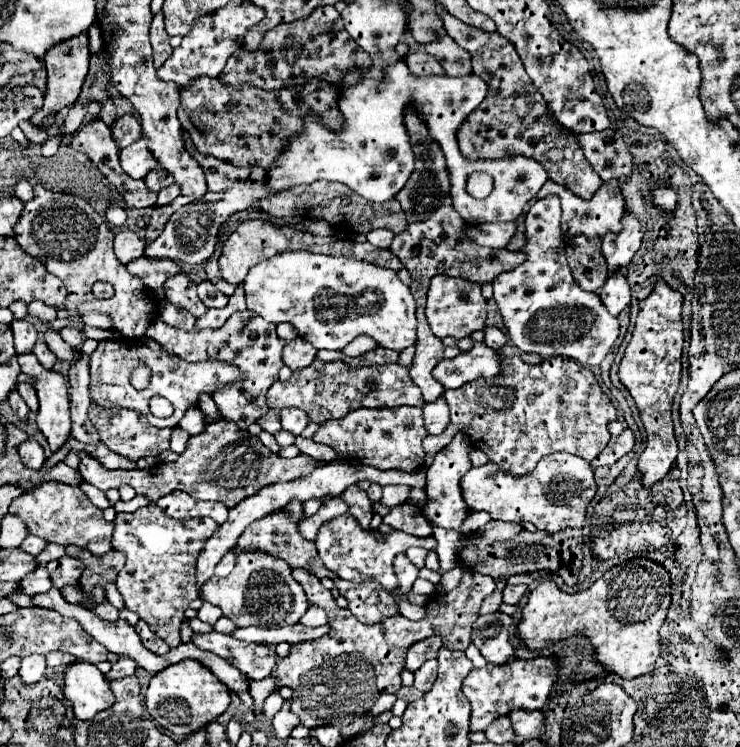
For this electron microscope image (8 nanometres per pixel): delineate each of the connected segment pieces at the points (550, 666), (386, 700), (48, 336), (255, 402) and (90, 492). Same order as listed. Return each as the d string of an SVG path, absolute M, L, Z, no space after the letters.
M537 656L533 660L511 660L503 666L487 664L479 670L471 670L463 680L463 694L471 702L470 730L483 730L491 720L505 716L511 708L543 710L551 698L551 686L557 680L557 660Z
M383 694L375 704L373 704L373 708L371 710L367 710L365 714L381 714L381 712L387 712L387 710L391 710L391 706L395 704L395 700L397 700L397 696L395 694Z
M45 330L43 332L43 338L45 338L45 342L47 342L47 346L49 346L49 350L61 360L61 362L65 362L65 364L69 364L71 360L75 360L75 356L79 356L67 342L63 342L63 338L59 336L59 332L57 330Z
M243 310L243 312L235 312L225 322L225 326L217 328L217 330L213 330L213 328L181 330L181 328L173 328L173 326L165 324L163 320L155 320L155 324L151 324L151 328L147 328L145 336L159 342L167 354L179 356L185 362L221 360L221 362L237 366L241 370L241 380L235 384L215 388L213 400L219 406L223 418L233 420L235 424L239 424L239 428L247 430L249 424L257 422L269 410L269 406L265 402L265 394L267 394L269 386L277 380L277 374L283 366L281 350L285 346L285 340L281 340L275 334L275 328L277 328L275 322L267 322L251 310Z
M83 482L79 488L83 490L83 494L87 494L87 498L89 498L89 500L91 500L91 502L93 502L97 508L101 508L101 510L109 508L109 500L107 500L105 492L101 492L99 488L95 488L95 486L87 484L87 482Z

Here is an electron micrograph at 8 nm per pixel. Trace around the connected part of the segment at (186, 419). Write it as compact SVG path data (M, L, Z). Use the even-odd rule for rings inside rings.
M193 406L191 410L187 410L187 412L185 412L185 416L181 418L179 426L181 426L183 430L187 430L191 436L201 434L201 432L205 430L205 424L203 424L203 412L201 412L199 408L195 408L195 406Z

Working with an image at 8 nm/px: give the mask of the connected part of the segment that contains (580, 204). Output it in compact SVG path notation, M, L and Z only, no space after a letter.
M551 180L545 182L541 192L553 192L561 198L561 206L563 206L561 230L563 230L565 240L571 240L579 234L583 234L587 238L595 238L595 236L603 238L605 234L619 234L621 232L621 218L625 214L625 200L623 200L621 190L619 190L617 184L601 184L601 188L595 192L595 196L591 200L575 198L571 190L567 190L561 184L555 184Z

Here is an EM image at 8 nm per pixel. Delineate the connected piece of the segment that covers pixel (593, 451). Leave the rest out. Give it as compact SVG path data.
M519 356L503 358L501 372L497 376L487 380L473 380L457 390L445 390L443 396L451 408L451 424L443 434L427 436L423 440L423 448L427 452L425 468L431 466L435 452L441 452L457 432L467 434L473 446L489 456L489 462L497 464L499 468L515 476L523 476L531 472L531 468L535 468L535 464L541 458L553 452L569 452L591 462L593 458L599 456L599 452L607 446L611 438L607 424L611 420L617 420L617 410L611 404L611 400L601 392L595 374L589 368L583 368L581 364L575 364L575 360L567 360L561 356L545 358L537 366L525 364Z

